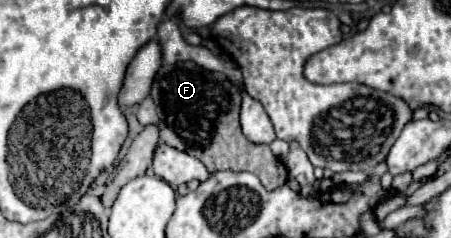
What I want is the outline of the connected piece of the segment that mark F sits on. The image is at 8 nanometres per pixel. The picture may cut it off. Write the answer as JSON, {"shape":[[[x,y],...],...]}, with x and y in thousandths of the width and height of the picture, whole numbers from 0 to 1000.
{"shape":[[[430,256],[359,273],[341,324],[333,408],[350,466],[355,592],[443,668],[461,727],[519,710],[554,718],[576,744],[594,803],[634,761],[634,710],[599,634],[599,609],[559,601],[532,542],[532,374],[497,315],[439,282]]]}

